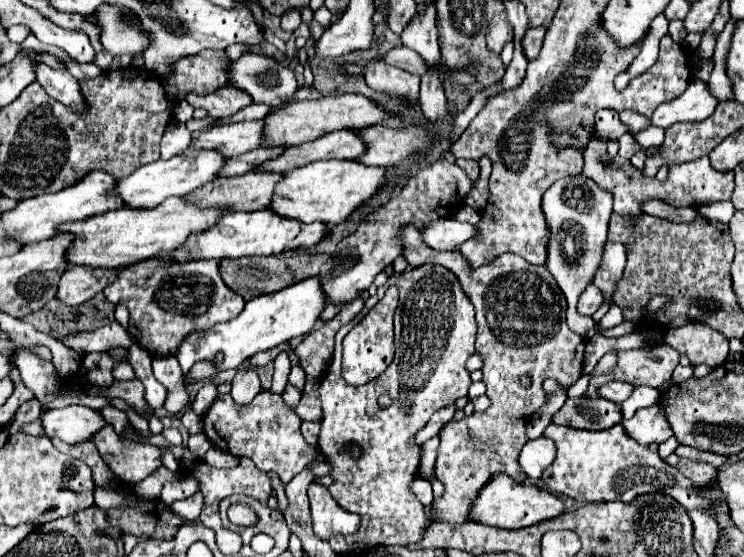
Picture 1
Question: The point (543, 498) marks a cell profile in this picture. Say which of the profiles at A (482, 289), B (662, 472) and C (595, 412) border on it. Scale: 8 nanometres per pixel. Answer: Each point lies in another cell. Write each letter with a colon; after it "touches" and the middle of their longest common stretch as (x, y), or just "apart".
A: touches (485, 484)
B: touches (551, 491)
C: apart

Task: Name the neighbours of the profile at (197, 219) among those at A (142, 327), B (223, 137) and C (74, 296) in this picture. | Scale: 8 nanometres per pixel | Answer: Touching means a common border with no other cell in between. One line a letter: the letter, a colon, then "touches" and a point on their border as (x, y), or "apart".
A: touches (136, 263)
B: apart
C: touches (93, 268)

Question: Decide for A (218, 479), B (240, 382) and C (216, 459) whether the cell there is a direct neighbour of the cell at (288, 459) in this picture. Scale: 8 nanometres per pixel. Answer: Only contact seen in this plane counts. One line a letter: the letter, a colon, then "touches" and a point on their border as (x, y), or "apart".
A: touches (254, 463)
B: touches (242, 404)
C: touches (226, 451)

